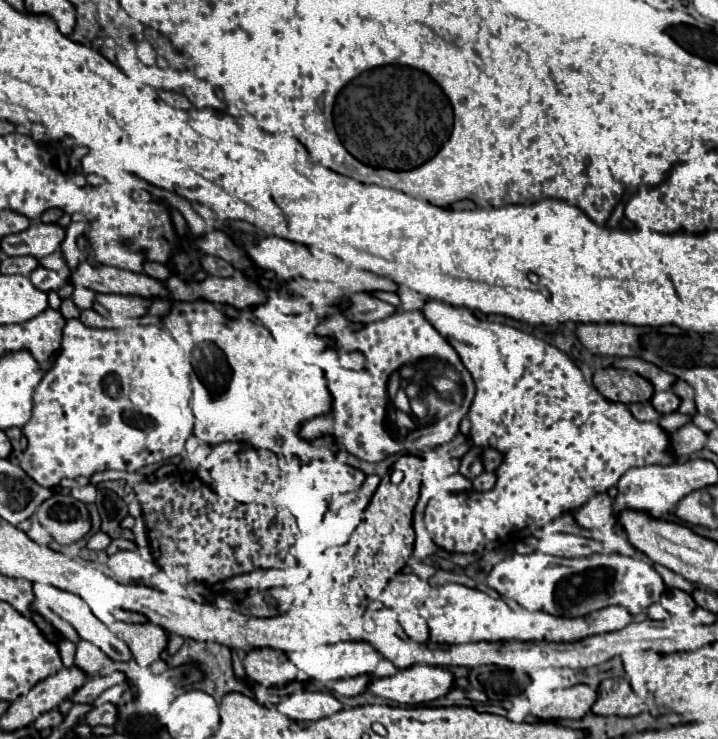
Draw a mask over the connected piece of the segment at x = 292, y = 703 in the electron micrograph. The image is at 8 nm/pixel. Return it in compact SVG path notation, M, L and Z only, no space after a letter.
M293 692L277 704L277 710L295 722L309 722L331 716L343 708L343 702L329 692Z

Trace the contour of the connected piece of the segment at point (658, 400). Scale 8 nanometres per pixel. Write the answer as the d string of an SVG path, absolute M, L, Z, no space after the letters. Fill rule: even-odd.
M657 392L651 404L659 414L671 414L679 408L679 398L673 392Z

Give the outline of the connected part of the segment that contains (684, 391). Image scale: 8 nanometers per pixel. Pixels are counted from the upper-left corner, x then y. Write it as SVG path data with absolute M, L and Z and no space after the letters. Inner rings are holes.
M677 380L677 384L673 386L673 392L675 392L681 400L693 400L693 398L695 398L693 388L691 388L687 382L683 382L683 380Z

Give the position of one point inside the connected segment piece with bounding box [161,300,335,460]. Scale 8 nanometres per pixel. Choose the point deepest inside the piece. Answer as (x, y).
(243, 390)

